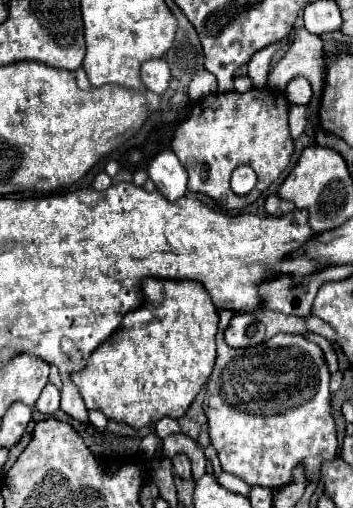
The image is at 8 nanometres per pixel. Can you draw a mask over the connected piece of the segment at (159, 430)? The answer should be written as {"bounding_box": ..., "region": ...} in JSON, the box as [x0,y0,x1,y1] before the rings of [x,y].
{"bounding_box":[156,418,180,438],"region":[[[162,418],[156,424],[156,434],[160,434],[160,438],[166,438],[168,434],[178,434],[178,432],[180,432],[180,426],[178,426],[178,420],[174,418]]]}

